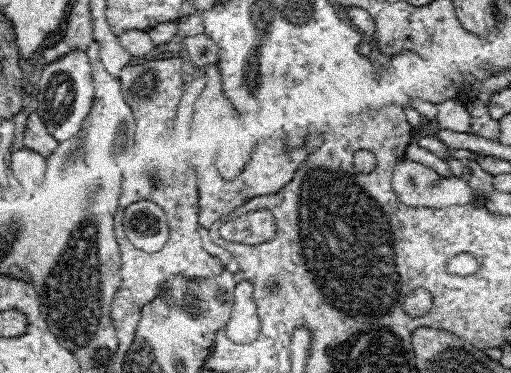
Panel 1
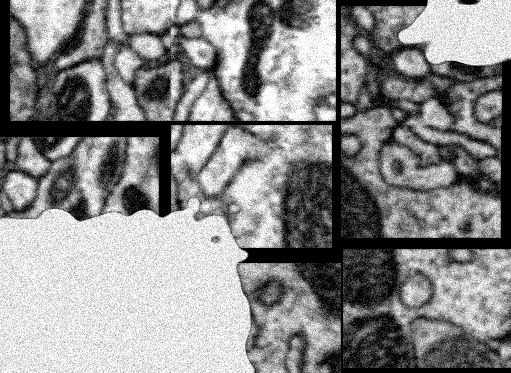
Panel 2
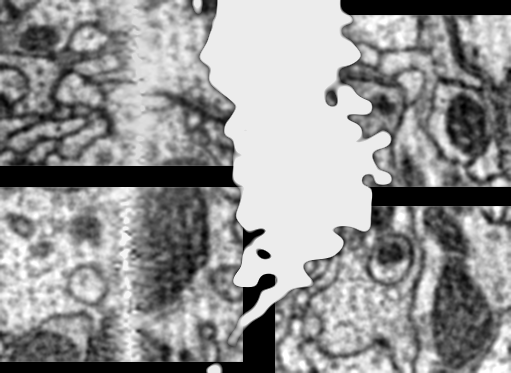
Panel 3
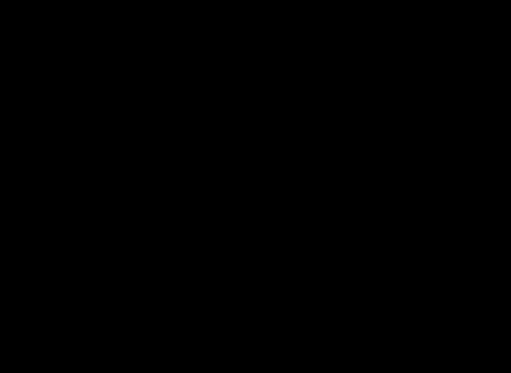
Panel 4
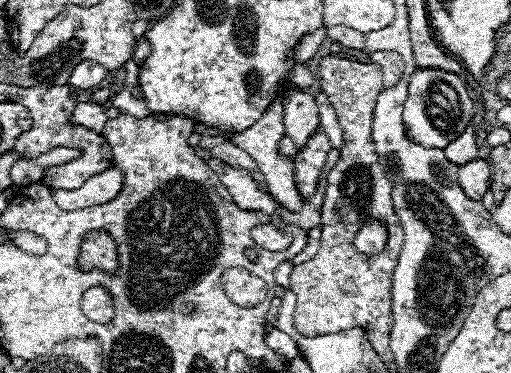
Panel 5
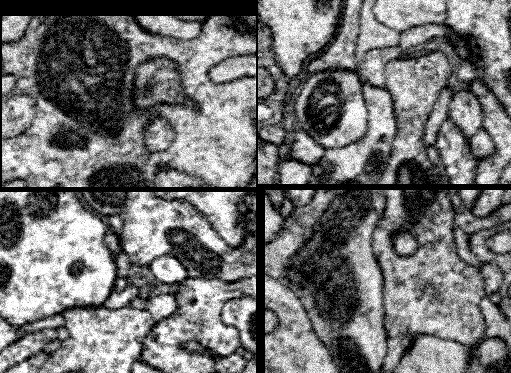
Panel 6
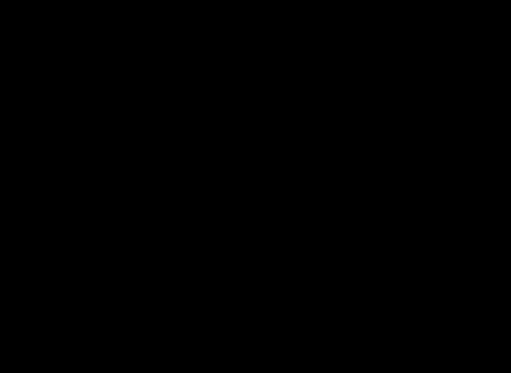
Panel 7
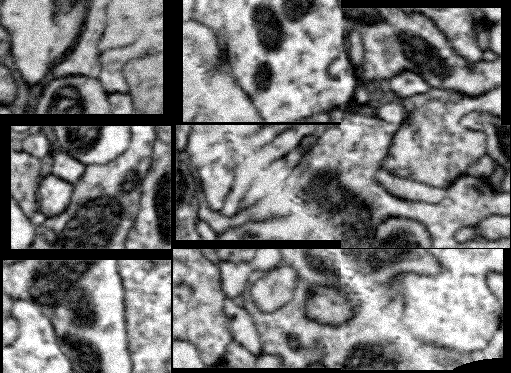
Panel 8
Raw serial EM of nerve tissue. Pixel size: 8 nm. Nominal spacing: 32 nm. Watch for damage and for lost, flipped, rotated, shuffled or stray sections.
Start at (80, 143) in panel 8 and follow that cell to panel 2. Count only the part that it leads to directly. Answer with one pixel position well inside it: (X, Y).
(80, 105)

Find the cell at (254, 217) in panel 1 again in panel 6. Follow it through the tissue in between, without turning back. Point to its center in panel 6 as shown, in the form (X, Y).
(507, 242)

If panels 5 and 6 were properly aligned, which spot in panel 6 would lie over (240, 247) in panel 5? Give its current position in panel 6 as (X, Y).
(16, 76)

